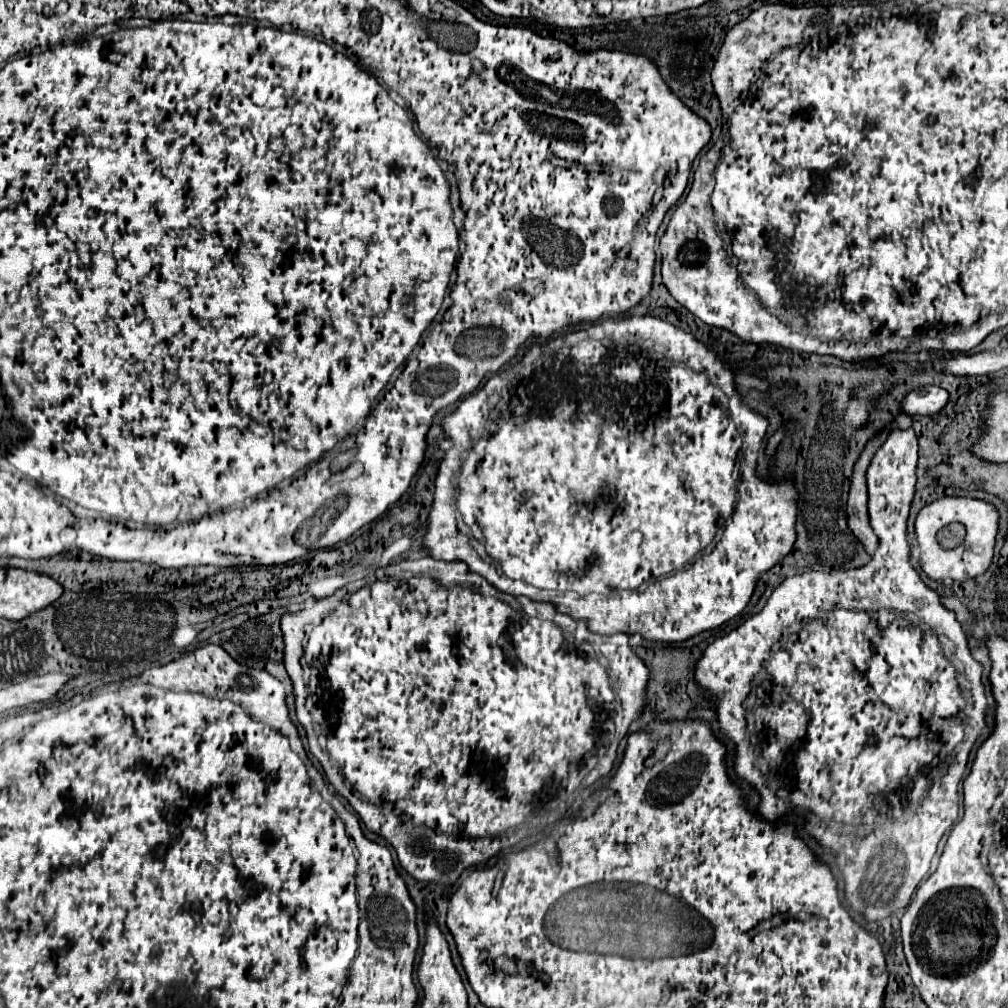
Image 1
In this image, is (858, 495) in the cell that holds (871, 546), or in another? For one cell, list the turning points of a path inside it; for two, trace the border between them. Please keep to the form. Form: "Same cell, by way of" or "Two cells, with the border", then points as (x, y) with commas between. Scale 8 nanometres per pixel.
Same cell, by way of (863, 521)

